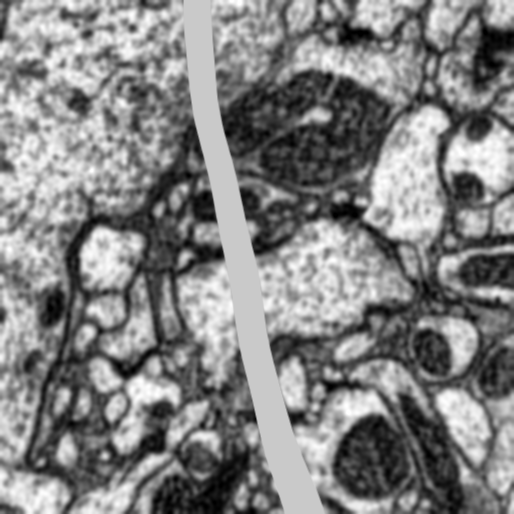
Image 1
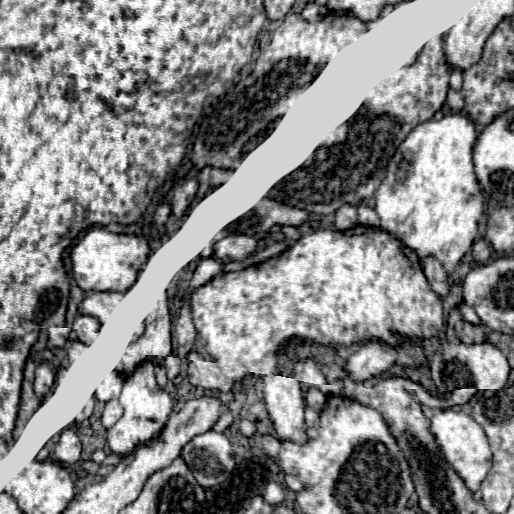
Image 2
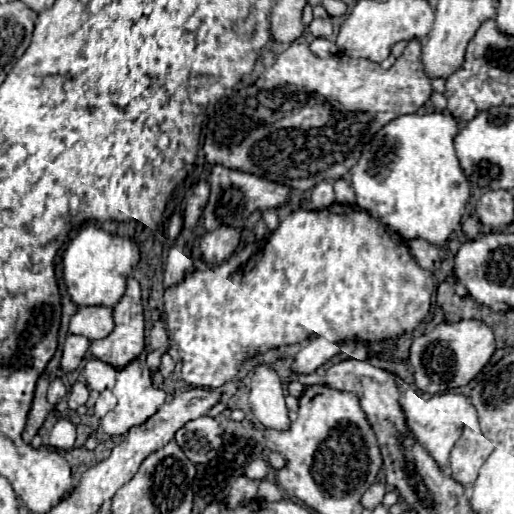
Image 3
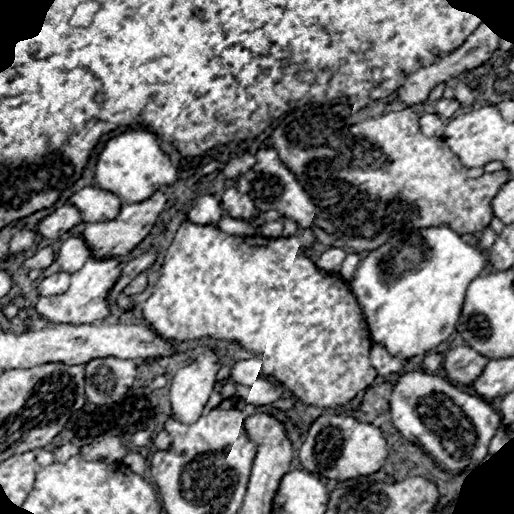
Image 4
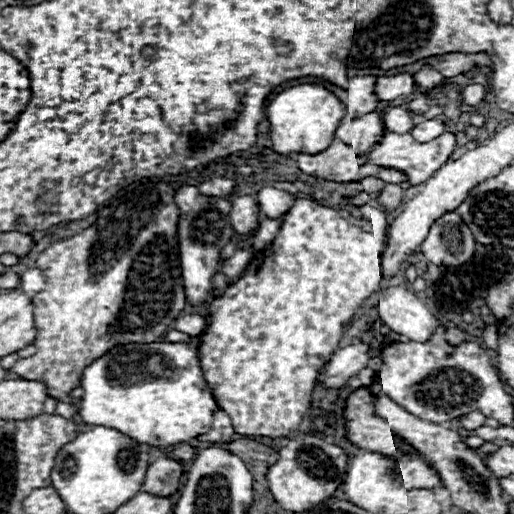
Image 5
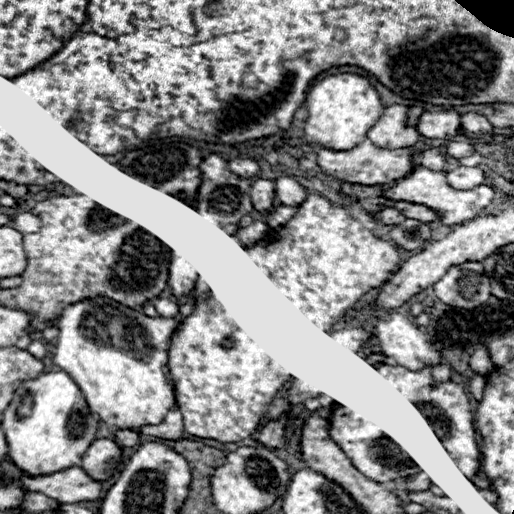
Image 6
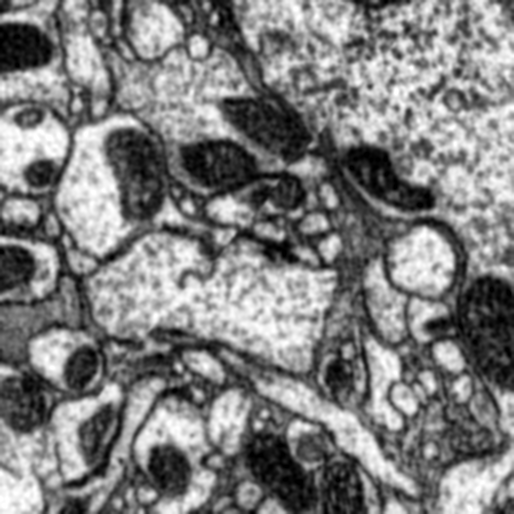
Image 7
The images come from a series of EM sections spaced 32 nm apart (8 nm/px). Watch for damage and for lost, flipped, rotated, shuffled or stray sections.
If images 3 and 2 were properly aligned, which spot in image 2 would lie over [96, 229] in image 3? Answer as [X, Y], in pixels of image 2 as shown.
[102, 231]

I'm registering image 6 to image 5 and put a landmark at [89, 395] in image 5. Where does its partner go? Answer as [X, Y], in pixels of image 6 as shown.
[63, 339]

